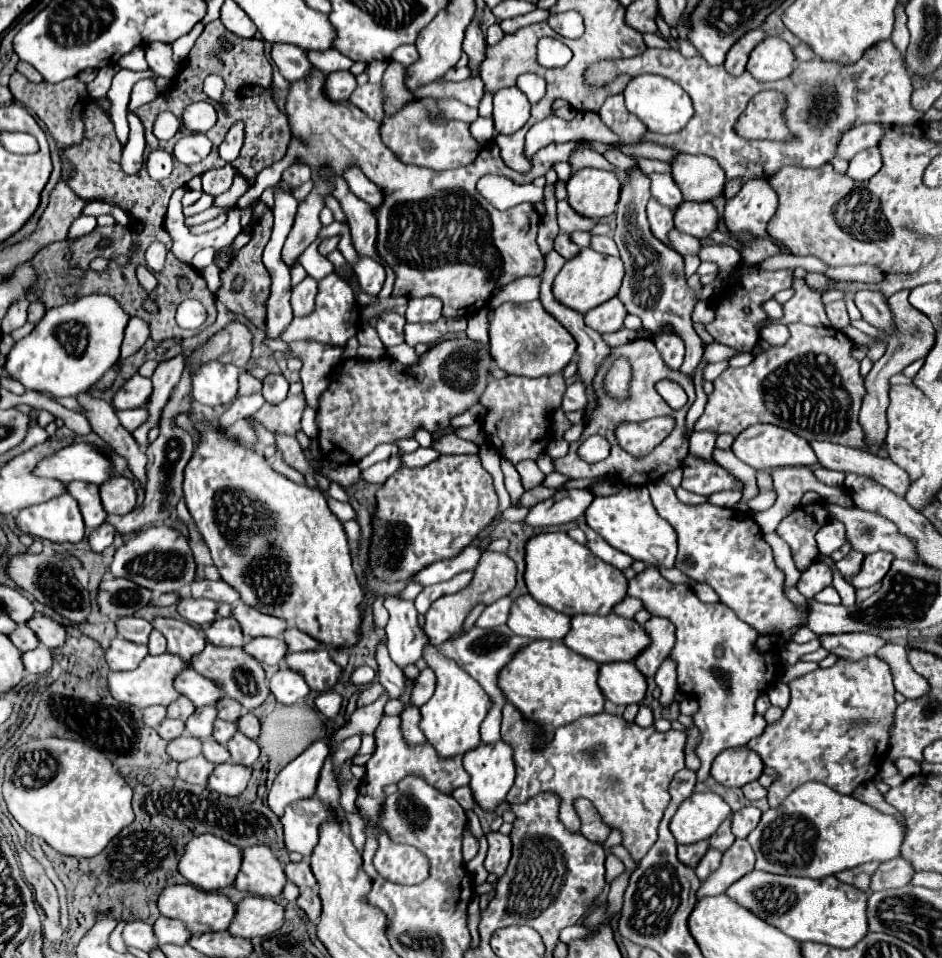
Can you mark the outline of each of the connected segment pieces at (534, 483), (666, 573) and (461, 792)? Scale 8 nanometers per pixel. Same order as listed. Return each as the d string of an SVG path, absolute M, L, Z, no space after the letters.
M524 459L524 461L520 461L518 467L516 467L516 471L522 475L522 479L524 479L524 487L526 487L526 489L538 487L540 481L544 479L544 473L536 467L536 463L534 463L532 459Z
M658 565L656 569L662 573L662 577L664 577L664 579L668 579L668 581L672 581L672 583L686 583L686 585L694 583L690 577L686 577L684 573L680 573L676 567L672 567L672 569L666 569L666 567Z
M458 787L458 789L454 789L454 791L452 791L452 797L454 797L464 809L472 809L472 807L474 807L470 787Z

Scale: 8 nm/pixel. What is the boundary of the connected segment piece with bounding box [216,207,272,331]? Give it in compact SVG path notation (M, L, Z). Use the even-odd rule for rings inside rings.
M258 207L258 217L252 217L252 237L250 237L248 245L244 245L236 253L236 257L232 259L228 269L224 269L220 273L222 287L216 293L216 299L220 299L220 303L224 303L228 311L244 315L254 327L258 327L262 331L266 331L266 299L270 295L270 273L262 263L262 251L270 239L270 231L272 231L272 211L268 207ZM236 275L242 275L246 279L246 285L240 293L230 293L230 285Z

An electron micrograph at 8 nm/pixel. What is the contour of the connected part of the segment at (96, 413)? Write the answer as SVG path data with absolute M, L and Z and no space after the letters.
M82 393L76 399L78 399L78 403L82 407L82 415L88 419L92 431L96 435L100 435L118 455L122 455L128 461L134 477L140 479L142 485L146 485L146 455L144 455L144 451L140 451L132 433L128 433L120 425L112 405L90 393Z

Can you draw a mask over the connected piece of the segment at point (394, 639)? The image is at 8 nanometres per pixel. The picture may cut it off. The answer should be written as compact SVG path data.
M386 595L384 607L390 613L386 625L388 653L390 659L402 669L422 659L422 649L428 643L428 637L418 627L418 611L412 599L406 601L400 595Z

